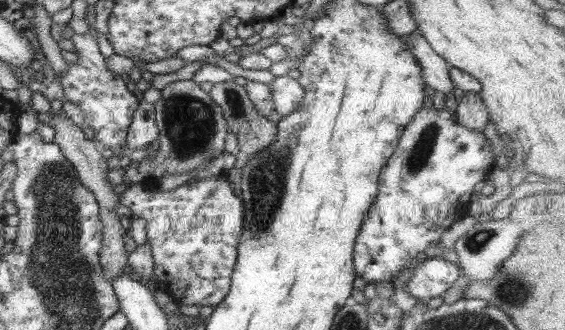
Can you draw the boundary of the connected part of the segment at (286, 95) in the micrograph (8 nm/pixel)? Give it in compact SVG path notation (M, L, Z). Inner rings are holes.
M289 75L275 77L269 85L269 90L271 91L272 108L281 116L291 114L304 97L304 88L297 79Z

